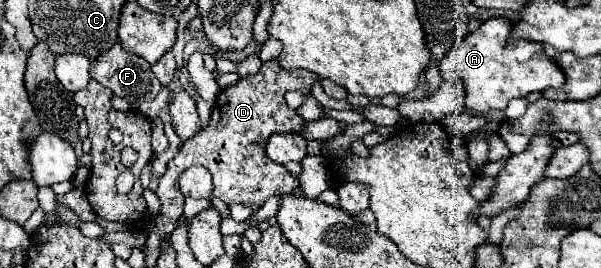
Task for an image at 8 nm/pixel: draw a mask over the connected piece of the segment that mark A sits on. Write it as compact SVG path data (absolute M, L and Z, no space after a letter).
M492 17L480 25L478 31L466 39L454 43L438 69L444 79L460 77L466 87L466 107L478 115L486 115L490 109L506 109L514 97L526 97L532 91L544 91L548 87L560 87L566 81L564 69L544 53L544 45L536 45L524 39L508 43L514 23L504 17Z

